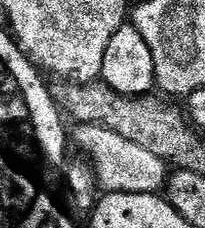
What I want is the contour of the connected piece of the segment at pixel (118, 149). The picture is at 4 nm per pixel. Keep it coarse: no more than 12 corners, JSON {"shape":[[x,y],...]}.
{"shape":[[93,123],[79,154],[101,192],[154,195],[170,168],[142,145]]}

